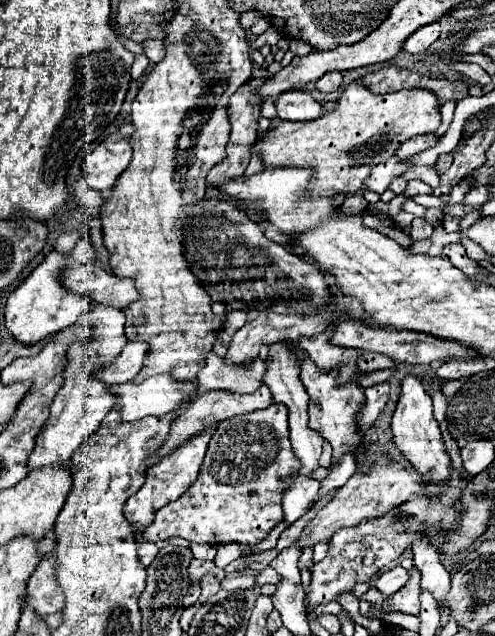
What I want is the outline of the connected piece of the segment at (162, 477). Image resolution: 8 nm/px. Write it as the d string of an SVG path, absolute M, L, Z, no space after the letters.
M211 425L205 431L201 431L199 435L189 437L181 445L177 445L169 455L161 457L159 463L155 463L155 465L151 465L147 469L147 481L143 483L143 487L137 493L133 493L127 499L127 505L123 509L127 513L127 517L131 517L131 521L135 521L135 525L139 525L139 531L143 531L151 523L151 517L155 517L153 511L157 511L163 505L179 499L183 495L183 491L187 489L187 485L191 485L191 481L195 481L195 477L199 473L199 467L203 463L205 451L207 451L207 443L209 443L213 431L215 431L215 425Z

